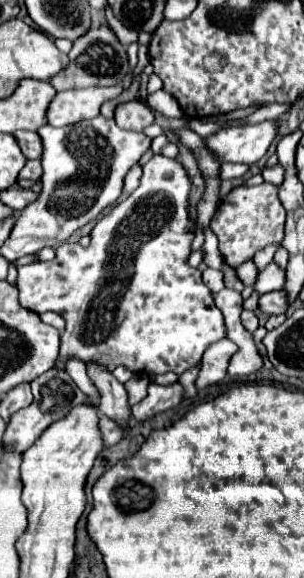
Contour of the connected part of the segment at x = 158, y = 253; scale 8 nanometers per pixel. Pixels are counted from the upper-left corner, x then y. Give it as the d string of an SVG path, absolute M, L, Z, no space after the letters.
M159 135L153 139L151 147L153 147L153 157L151 161L145 163L143 167L143 177L141 177L141 185L119 205L115 205L103 219L97 221L97 225L91 231L91 245L87 249L83 249L81 245L73 245L73 243L63 243L61 247L57 247L57 255L53 261L45 261L45 263L33 263L33 265L25 265L17 269L17 289L19 289L19 303L35 313L45 313L45 311L55 311L65 319L65 331L61 335L61 351L57 357L55 367L59 369L61 365L65 365L69 359L79 359L83 363L101 363L105 367L109 367L109 371L113 371L117 365L123 365L125 369L133 371L133 373L145 373L145 375L163 375L163 373L185 373L187 369L195 367L201 357L203 351L207 349L209 343L219 341L225 337L225 327L223 327L223 315L221 311L215 307L213 301L213 293L209 291L209 287L205 287L203 279L201 279L201 271L193 269L187 265L187 257L191 253L191 241L193 241L193 233L191 233L191 221L189 221L189 209L187 209L187 197L189 197L189 179L183 171L183 167L175 161L175 159L167 159L159 155L159 149L167 143L167 135Z

